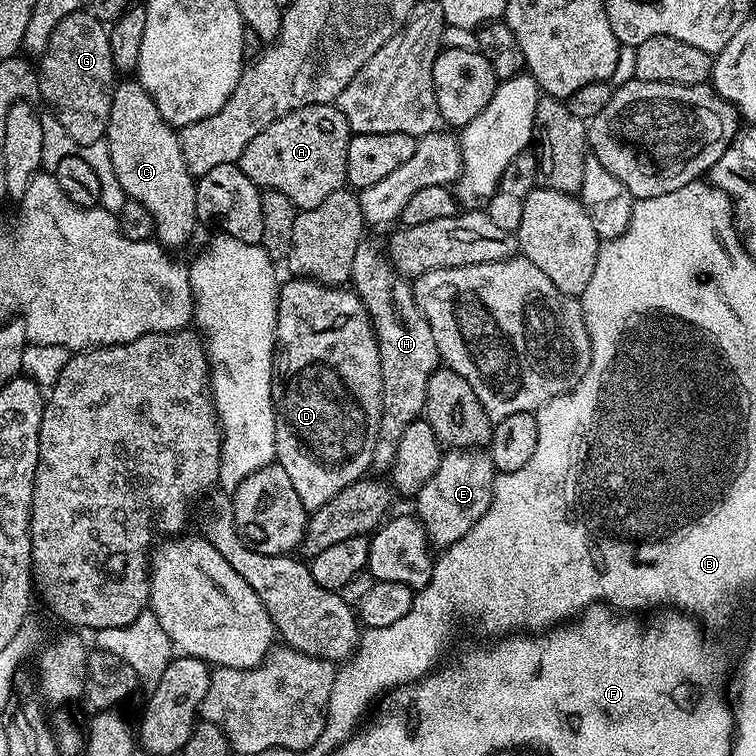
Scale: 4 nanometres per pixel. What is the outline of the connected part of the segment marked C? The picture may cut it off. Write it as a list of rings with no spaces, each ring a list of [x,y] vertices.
[[[139,79],[119,81],[110,102],[110,122],[106,133],[108,164],[116,184],[127,199],[142,202],[154,218],[155,239],[169,250],[177,250],[198,228],[196,218],[196,180],[182,158],[177,129],[167,124],[146,94]]]

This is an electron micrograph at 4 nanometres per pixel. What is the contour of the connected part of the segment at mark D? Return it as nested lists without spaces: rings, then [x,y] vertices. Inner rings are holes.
[[[288,278],[288,281],[285,279],[281,283],[280,297],[276,307],[276,351],[274,353],[272,402],[276,406],[276,460],[281,468],[286,470],[295,493],[301,499],[302,506],[308,510],[326,506],[326,502],[330,502],[330,498],[334,498],[334,494],[338,494],[338,490],[346,490],[346,486],[361,479],[371,469],[372,455],[382,418],[382,362],[368,312],[351,287],[320,284],[317,280],[303,278]]]

